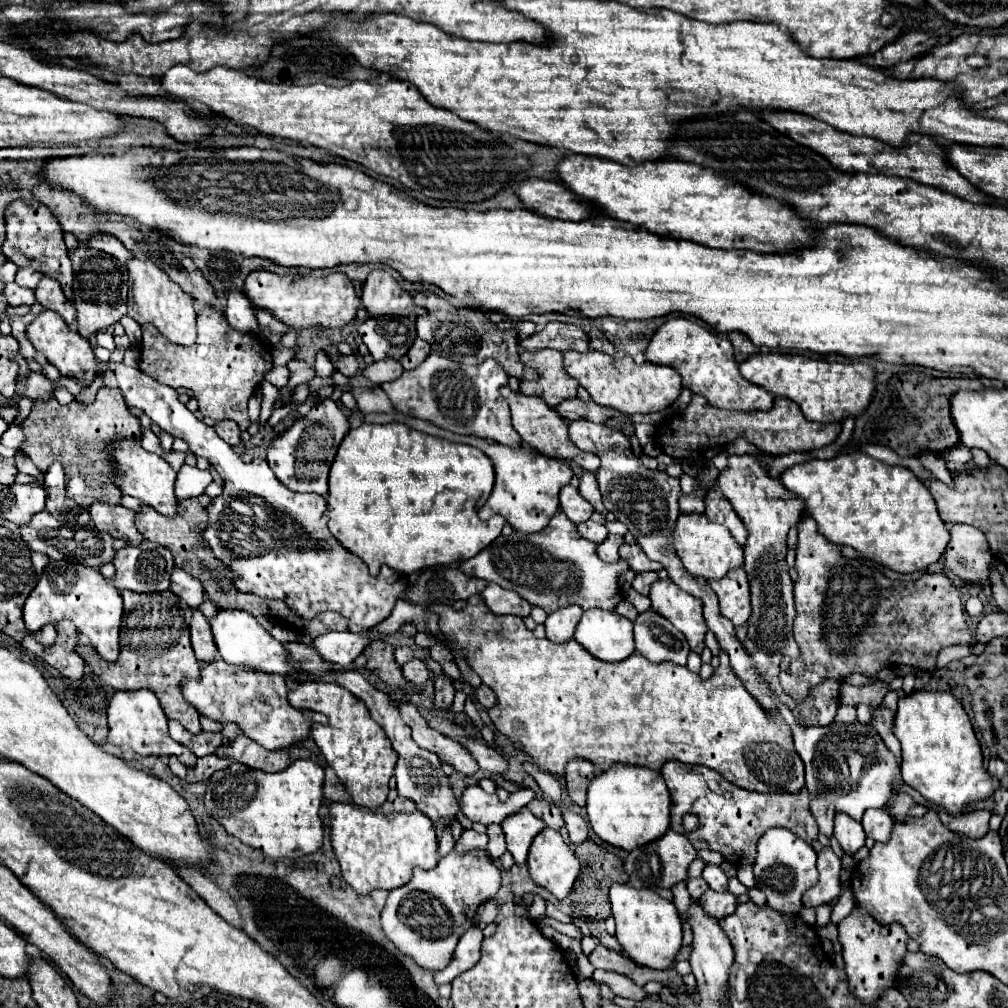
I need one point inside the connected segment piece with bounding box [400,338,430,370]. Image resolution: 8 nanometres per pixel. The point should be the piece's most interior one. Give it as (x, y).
(417, 354)

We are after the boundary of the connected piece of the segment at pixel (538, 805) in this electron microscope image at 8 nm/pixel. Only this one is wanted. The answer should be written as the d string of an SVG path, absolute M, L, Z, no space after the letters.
M534 798L528 806L526 806L536 818L544 820L548 824L548 828L554 828L554 830L560 830L564 826L564 820L562 820L562 814L558 814L558 806L552 804L550 800L544 800L544 798Z

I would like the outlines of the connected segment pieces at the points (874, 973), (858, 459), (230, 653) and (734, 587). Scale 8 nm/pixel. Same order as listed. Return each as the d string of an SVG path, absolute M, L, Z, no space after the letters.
M854 906L854 910L838 922L838 940L842 944L842 954L846 962L846 974L854 996L864 1002L874 1002L886 988L894 986L896 972L902 956L906 954L908 934L900 924L880 924L864 908Z
M864 452L840 454L834 460L806 460L782 474L784 486L806 502L806 514L818 522L826 540L852 546L886 568L910 574L926 570L944 554L950 532L938 516L930 490L904 466L890 466Z
M218 610L216 616L212 616L210 620L210 628L212 628L212 636L214 636L214 644L220 652L220 656L228 662L228 664L236 664L236 666L252 666L256 670L262 672L272 672L272 674L282 674L282 676L298 676L304 678L304 674L296 672L292 668L292 664L288 664L288 660L284 660L284 646L274 640L260 624L258 620L248 614L246 610Z
M742 566L730 570L720 580L708 580L708 584L720 600L722 616L732 620L734 626L740 626L750 618L750 580Z

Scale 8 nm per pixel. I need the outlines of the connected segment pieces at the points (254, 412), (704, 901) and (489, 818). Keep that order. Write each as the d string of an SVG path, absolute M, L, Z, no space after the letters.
M260 391L254 393L248 402L248 415L251 422L257 422L260 416L259 399L262 398Z
M706 890L704 896L698 902L716 920L734 914L734 910L738 906L738 900L736 900L734 894L730 894L730 892L714 892L714 890Z
M470 786L464 790L460 798L460 808L464 816L472 822L482 822L482 824L500 824L506 816L512 812L520 810L534 798L534 790L520 790L510 794L506 802L500 802L496 794L484 792L480 786Z

